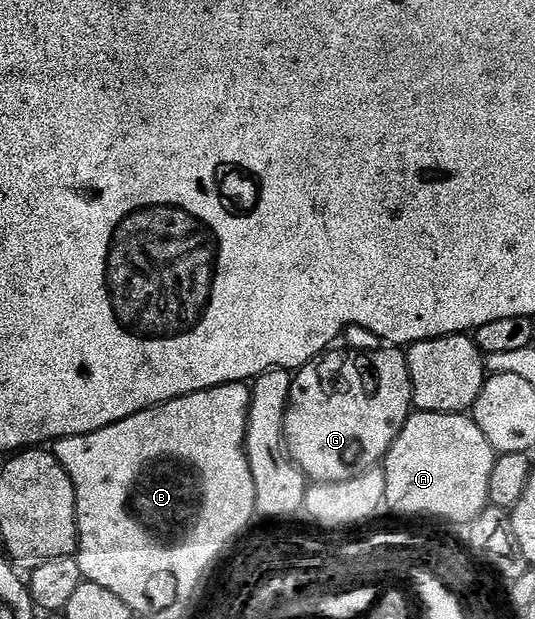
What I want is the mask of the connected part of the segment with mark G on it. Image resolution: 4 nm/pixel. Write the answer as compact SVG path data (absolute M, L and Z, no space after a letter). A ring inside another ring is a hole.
M330 348L318 358L313 358L307 365L301 367L292 375L293 383L289 393L289 403L285 409L285 440L284 447L289 452L289 457L293 459L296 466L302 470L306 479L314 483L319 482L342 482L348 478L354 478L357 474L364 474L365 471L374 469L389 453L389 449L395 444L399 432L405 427L405 422L409 419L411 411L414 409L413 389L411 388L411 376L409 375L409 365L405 359L405 354L397 348L381 348L385 350L369 350L364 354L361 350L337 350Z

